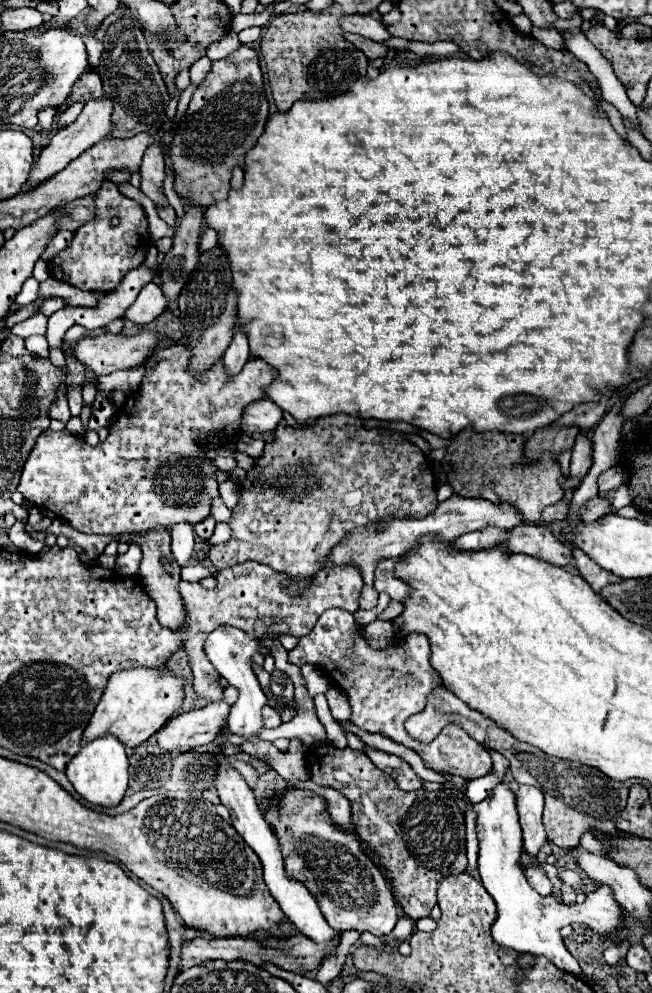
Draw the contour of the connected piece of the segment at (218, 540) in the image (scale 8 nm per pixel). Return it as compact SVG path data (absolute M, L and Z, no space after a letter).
M216 524L214 534L210 536L208 544L226 544L232 538L232 530L228 524Z

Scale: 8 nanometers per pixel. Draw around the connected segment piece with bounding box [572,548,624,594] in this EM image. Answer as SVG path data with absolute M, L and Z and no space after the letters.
M574 548L574 564L576 564L576 568L580 570L580 576L584 576L584 580L592 586L592 590L596 592L596 594L600 594L606 586L610 586L610 584L618 584L618 582L622 582L624 578L620 578L620 576L616 576L616 574L612 574L612 572L608 572L608 570L602 570L588 554L584 554L580 548Z

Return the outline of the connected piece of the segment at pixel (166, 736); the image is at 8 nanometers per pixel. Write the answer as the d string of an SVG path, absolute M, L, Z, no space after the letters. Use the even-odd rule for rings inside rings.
M226 700L210 702L200 710L192 710L172 718L158 734L158 746L164 752L188 752L200 744L210 744L224 728L230 714Z

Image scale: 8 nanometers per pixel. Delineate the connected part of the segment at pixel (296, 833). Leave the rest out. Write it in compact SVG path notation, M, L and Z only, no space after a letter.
M298 790L282 792L282 796L278 796L278 806L266 808L264 816L282 844L286 870L306 884L334 930L356 928L368 930L374 936L388 936L394 930L398 914L390 886L362 852L360 844L350 840L330 816L326 816L326 802L320 796Z

